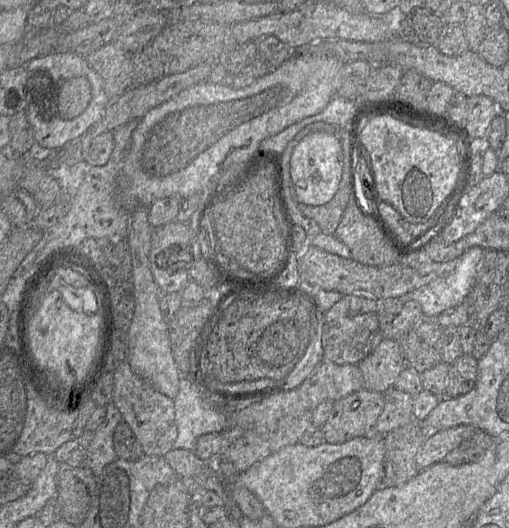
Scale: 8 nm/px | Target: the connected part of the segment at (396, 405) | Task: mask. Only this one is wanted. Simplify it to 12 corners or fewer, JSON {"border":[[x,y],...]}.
{"border":[[392,387],[375,432],[385,435],[414,420],[412,395]]}

